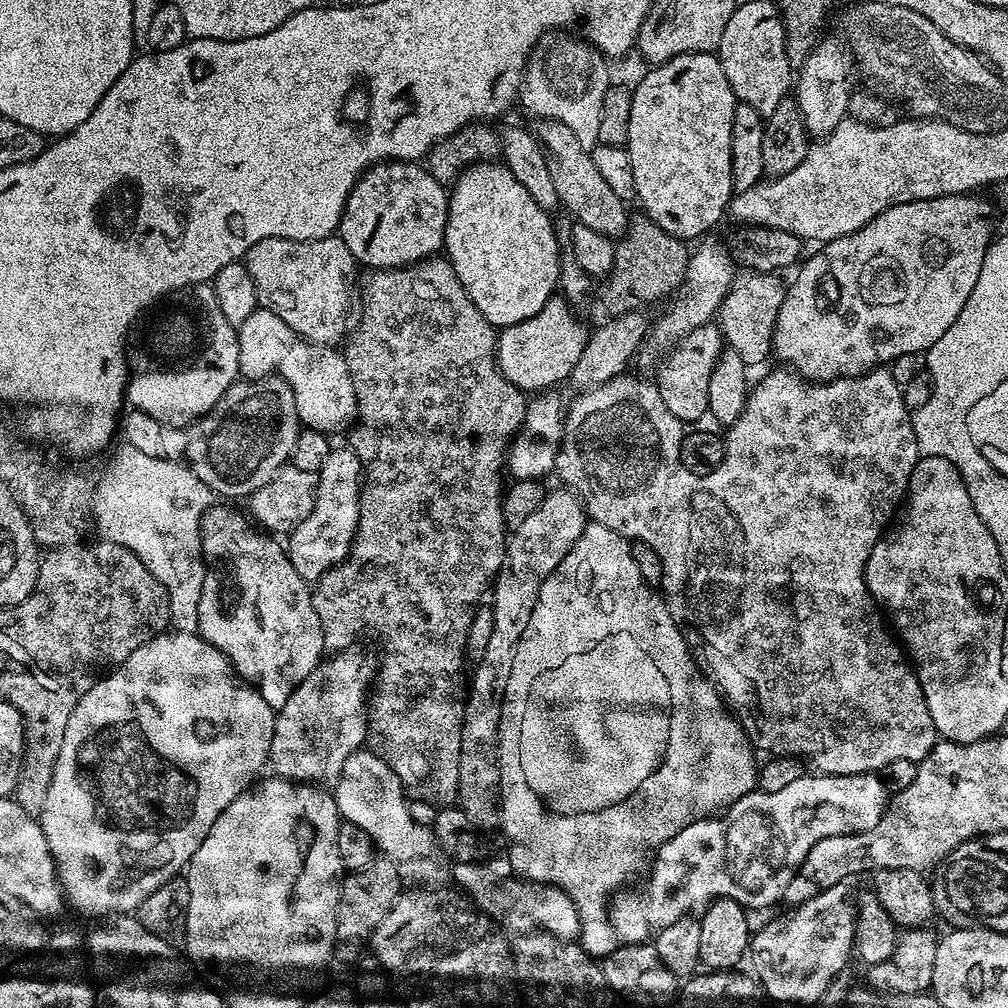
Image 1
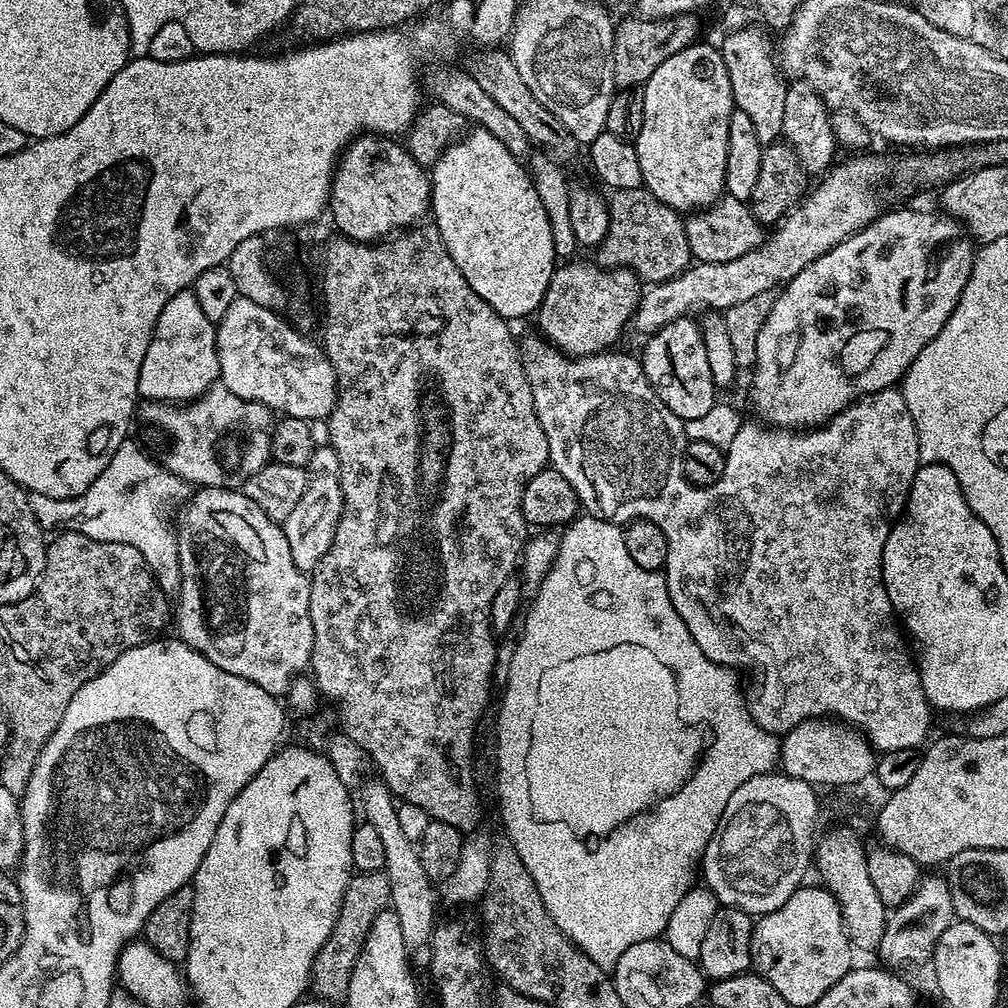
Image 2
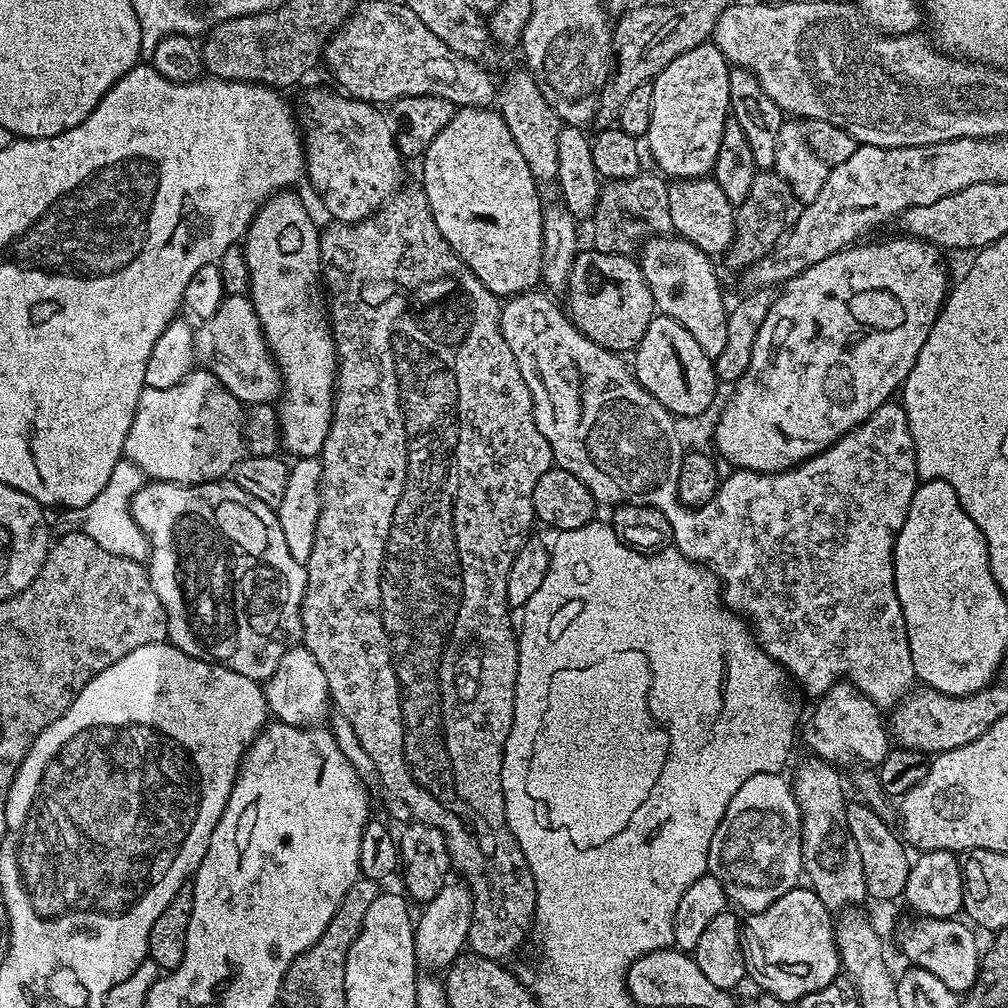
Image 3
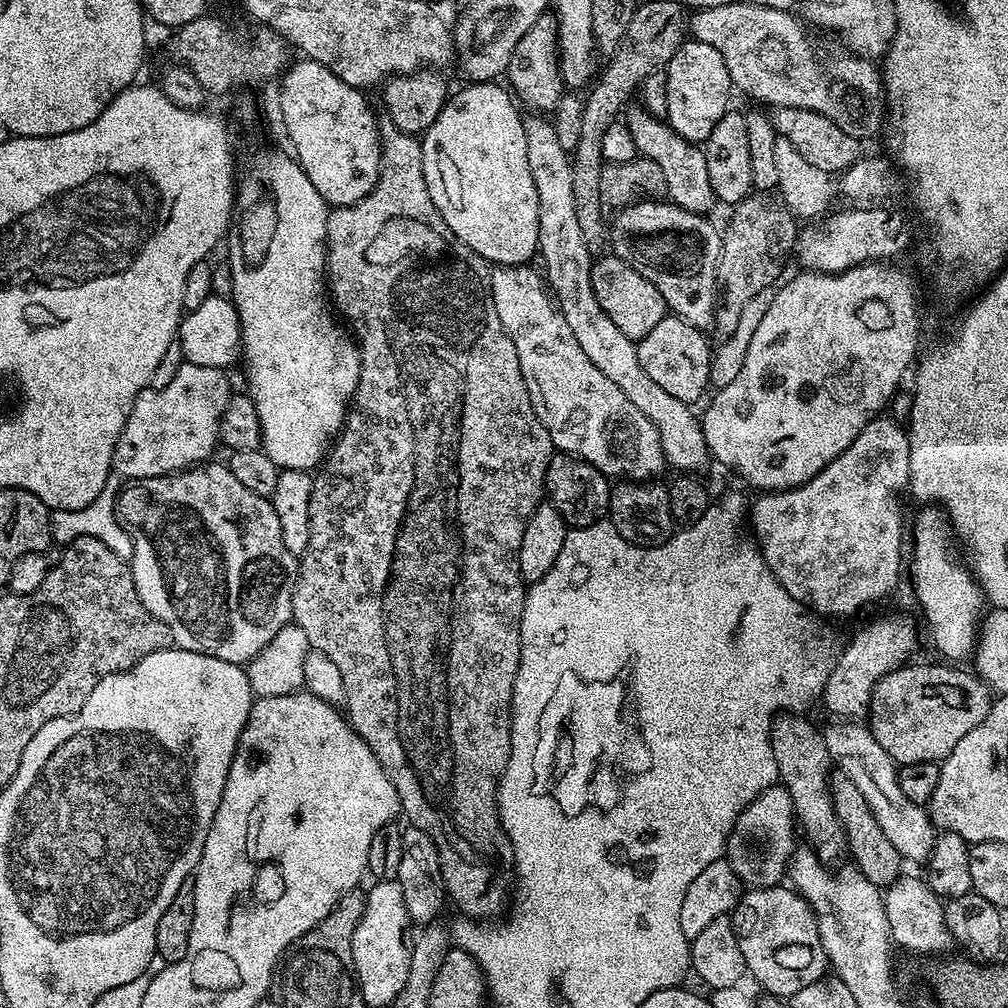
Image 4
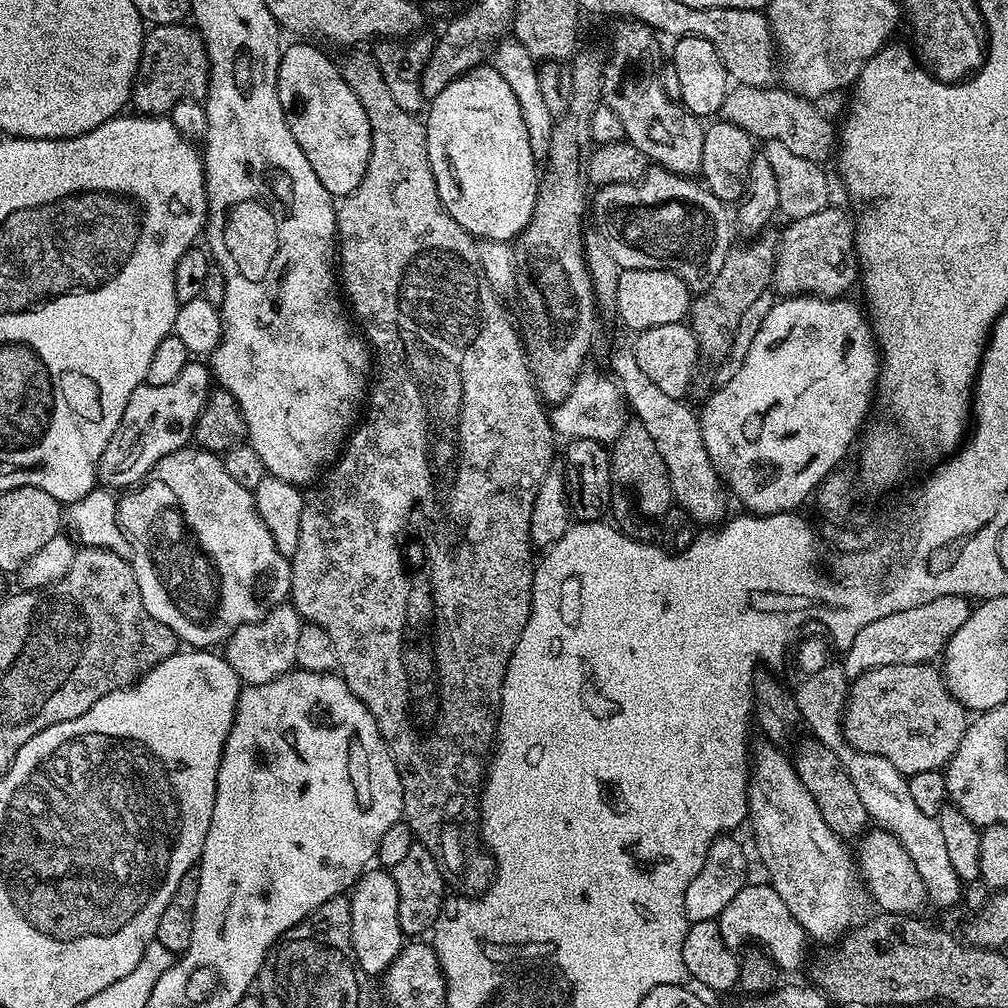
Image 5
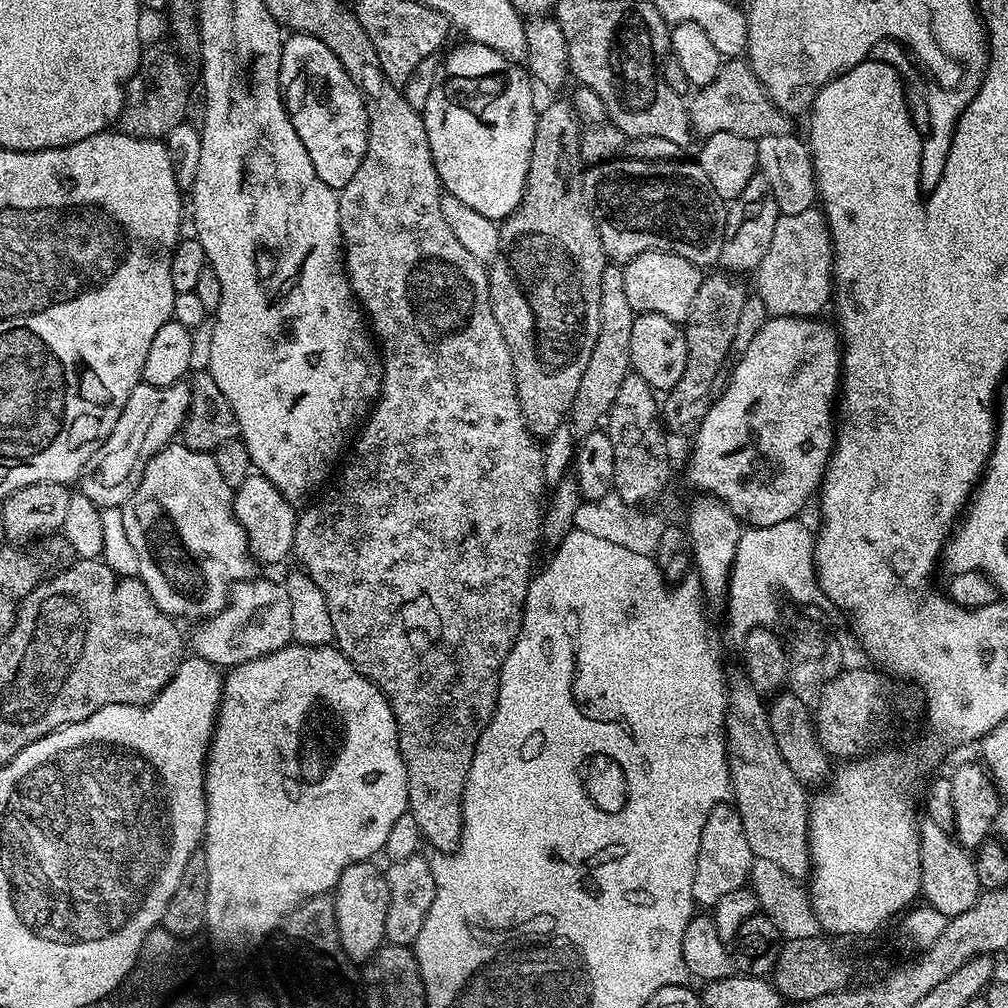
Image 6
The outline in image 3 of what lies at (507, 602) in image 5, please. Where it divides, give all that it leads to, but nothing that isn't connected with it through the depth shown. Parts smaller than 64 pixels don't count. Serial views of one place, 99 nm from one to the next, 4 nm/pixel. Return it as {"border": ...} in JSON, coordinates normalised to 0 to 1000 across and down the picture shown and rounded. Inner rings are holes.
{"border":[[[398,186],[397,189],[392,190],[381,201],[379,206],[376,206],[369,214],[363,215],[362,218],[356,218],[350,222],[329,220],[326,221],[325,227],[320,227],[317,230],[319,282],[323,287],[324,297],[327,299],[327,320],[329,323],[329,334],[333,340],[335,368],[333,371],[333,395],[329,399],[327,427],[323,431],[321,444],[317,447],[315,453],[321,465],[317,475],[317,509],[315,510],[315,522],[312,530],[312,546],[308,546],[308,554],[304,561],[306,565],[304,585],[298,598],[300,625],[302,626],[300,639],[301,642],[308,645],[308,649],[312,649],[312,654],[314,655],[315,661],[319,661],[319,669],[323,669],[323,681],[325,682],[328,701],[339,712],[343,712],[343,716],[347,716],[347,720],[351,720],[351,728],[355,728],[355,736],[359,736],[359,744],[363,744],[363,748],[367,748],[367,756],[371,756],[373,761],[372,769],[374,771],[377,770],[382,784],[391,793],[398,794],[413,809],[410,811],[416,816],[431,819],[431,823],[438,823],[438,831],[442,831],[442,839],[444,840],[448,860],[453,866],[456,864],[455,872],[468,885],[469,911],[468,918],[465,921],[463,939],[467,943],[473,944],[476,948],[500,954],[503,953],[503,948],[510,947],[519,938],[520,932],[526,929],[526,926],[529,924],[532,911],[530,867],[526,867],[526,859],[522,855],[522,847],[518,847],[518,843],[502,815],[500,789],[498,788],[498,752],[502,744],[502,732],[506,732],[506,724],[510,716],[510,692],[512,691],[514,645],[516,644],[510,615],[508,619],[509,608],[505,604],[504,594],[502,593],[502,573],[506,573],[506,562],[510,562],[510,554],[514,554],[514,546],[518,546],[520,539],[526,535],[527,528],[524,527],[527,526],[528,520],[531,521],[533,519],[532,511],[530,510],[530,498],[528,497],[530,482],[534,482],[534,474],[538,474],[538,470],[542,470],[544,465],[549,463],[550,457],[548,447],[546,446],[546,438],[538,431],[538,427],[534,427],[534,423],[530,419],[526,383],[522,383],[522,375],[518,375],[518,367],[514,367],[514,355],[510,355],[510,347],[506,347],[506,342],[502,340],[502,335],[498,335],[498,327],[496,326],[497,299],[489,290],[482,288],[482,284],[478,284],[478,280],[470,272],[470,268],[466,268],[466,264],[462,264],[462,260],[458,260],[458,256],[454,256],[454,252],[446,244],[446,240],[442,240],[442,236],[438,236],[438,228],[435,228],[435,224],[431,220],[431,212],[427,208],[427,200],[423,196],[420,186],[405,186]]]}

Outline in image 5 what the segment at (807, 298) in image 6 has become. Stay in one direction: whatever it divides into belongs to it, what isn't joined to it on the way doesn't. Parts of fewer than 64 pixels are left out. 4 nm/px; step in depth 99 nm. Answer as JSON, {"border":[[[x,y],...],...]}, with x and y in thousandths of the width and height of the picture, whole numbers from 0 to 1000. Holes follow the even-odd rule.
{"border":[[[822,204],[812,208],[812,212],[803,212],[801,216],[782,218],[779,228],[772,234],[770,247],[770,272],[768,286],[775,295],[784,294],[820,294],[833,296],[841,290],[851,278],[851,259],[849,256],[849,227],[844,213],[840,214],[833,206]]]}

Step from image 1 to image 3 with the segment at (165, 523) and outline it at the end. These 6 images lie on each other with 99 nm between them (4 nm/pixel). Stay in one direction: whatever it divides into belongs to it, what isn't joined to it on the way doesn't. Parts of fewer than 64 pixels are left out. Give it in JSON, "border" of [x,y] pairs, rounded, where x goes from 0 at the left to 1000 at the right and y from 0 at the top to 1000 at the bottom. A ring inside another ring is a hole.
{"border":[[[121,454],[117,462],[113,462],[105,482],[101,482],[101,487],[97,489],[97,494],[93,494],[93,498],[80,504],[45,507],[44,517],[53,525],[60,524],[61,529],[84,528],[89,534],[93,534],[93,538],[97,538],[97,542],[101,542],[101,546],[117,548],[121,554],[146,557],[147,535],[145,530],[141,530],[137,518],[133,518],[129,503],[133,490],[143,479],[145,479],[145,473],[137,466],[137,462]]]}

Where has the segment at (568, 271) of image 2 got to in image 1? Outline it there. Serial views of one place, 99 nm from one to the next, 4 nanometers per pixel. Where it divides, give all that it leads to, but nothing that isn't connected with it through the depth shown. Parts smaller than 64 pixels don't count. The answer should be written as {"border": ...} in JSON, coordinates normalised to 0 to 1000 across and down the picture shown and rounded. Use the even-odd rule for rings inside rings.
{"border":[[[550,292],[530,312],[530,315],[522,315],[513,321],[495,326],[492,334],[492,358],[498,371],[510,383],[514,383],[521,391],[536,391],[541,387],[551,386],[564,376],[573,359],[577,355],[577,347],[585,332],[582,325],[570,313],[568,303],[559,293]]]}

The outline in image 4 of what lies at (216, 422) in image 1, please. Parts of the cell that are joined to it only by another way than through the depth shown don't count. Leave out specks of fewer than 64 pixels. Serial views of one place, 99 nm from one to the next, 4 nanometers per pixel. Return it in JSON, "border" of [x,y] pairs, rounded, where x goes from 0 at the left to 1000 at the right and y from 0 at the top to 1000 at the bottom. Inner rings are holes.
{"border":[[[183,359],[173,371],[173,375],[165,379],[165,383],[148,383],[140,387],[125,415],[125,423],[113,442],[111,463],[114,471],[124,472],[124,477],[134,478],[154,472],[169,472],[173,468],[181,468],[203,459],[209,453],[206,451],[218,440],[218,416],[226,402],[227,393],[232,389],[232,385],[226,382],[226,372],[221,365],[192,363]]]}

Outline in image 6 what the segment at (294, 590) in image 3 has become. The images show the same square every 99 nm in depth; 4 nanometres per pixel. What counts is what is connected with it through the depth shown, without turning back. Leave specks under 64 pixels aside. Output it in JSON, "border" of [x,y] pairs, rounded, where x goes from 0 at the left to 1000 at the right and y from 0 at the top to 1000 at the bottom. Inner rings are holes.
{"border":[[[181,438],[162,441],[158,446],[148,451],[138,482],[119,504],[121,522],[125,522],[125,534],[137,549],[137,573],[149,585],[149,593],[167,611],[197,617],[216,610],[226,599],[230,580],[251,574],[256,561],[246,549],[246,535],[230,508],[232,485],[216,467],[213,451],[193,448]]]}

